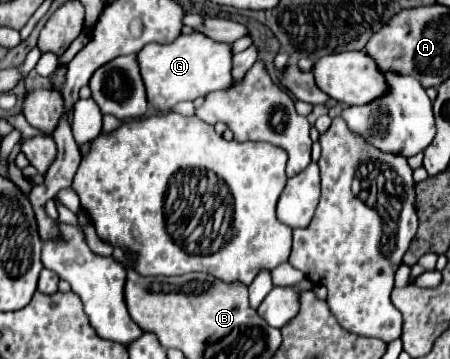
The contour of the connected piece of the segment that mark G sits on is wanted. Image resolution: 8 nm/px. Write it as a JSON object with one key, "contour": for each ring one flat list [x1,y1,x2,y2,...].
{"contour":[[196,30,192,34,180,34,172,44,146,44,138,52,138,62,146,84,148,104,158,112,168,112,178,102,194,100,214,90,226,90,234,82,230,44,216,42]]}

